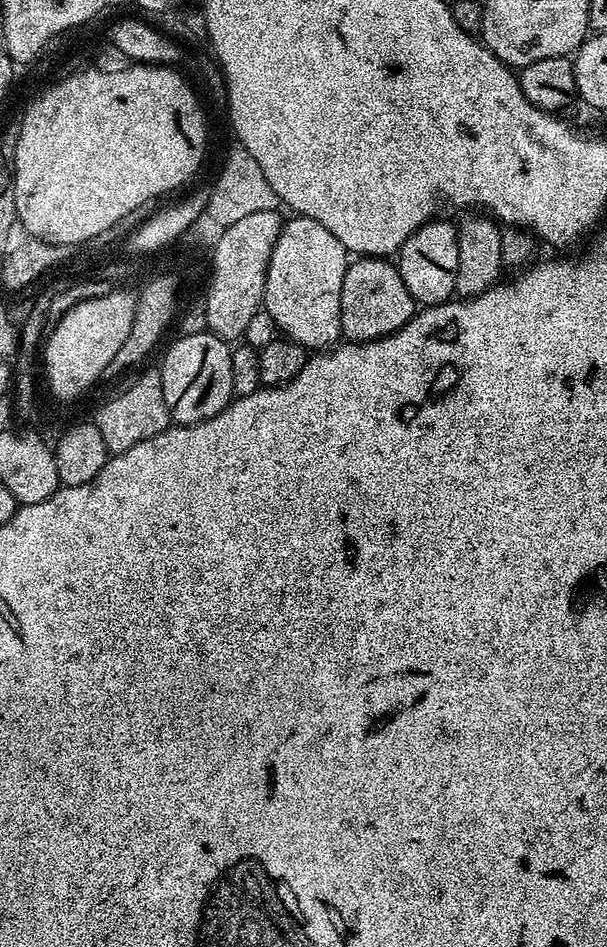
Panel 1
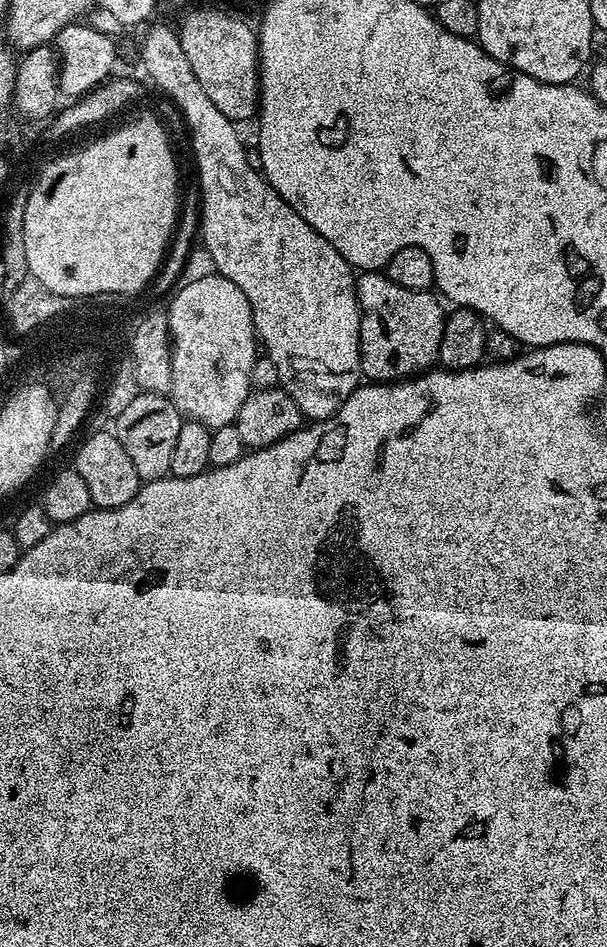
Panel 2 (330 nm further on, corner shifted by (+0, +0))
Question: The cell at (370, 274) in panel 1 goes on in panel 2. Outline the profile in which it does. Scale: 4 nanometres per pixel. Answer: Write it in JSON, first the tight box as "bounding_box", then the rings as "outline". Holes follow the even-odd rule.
{"bounding_box":[356,271,446,381],"outline":[[[383,271],[360,272],[356,276],[356,301],[360,303],[360,371],[365,381],[407,380],[429,371],[437,363],[446,309],[432,295],[431,291],[406,290],[406,286],[398,286]]]}

